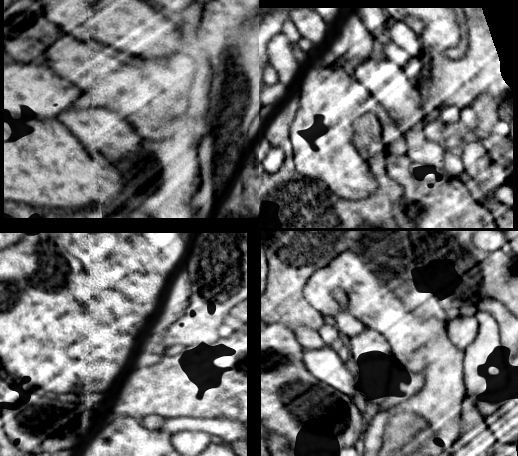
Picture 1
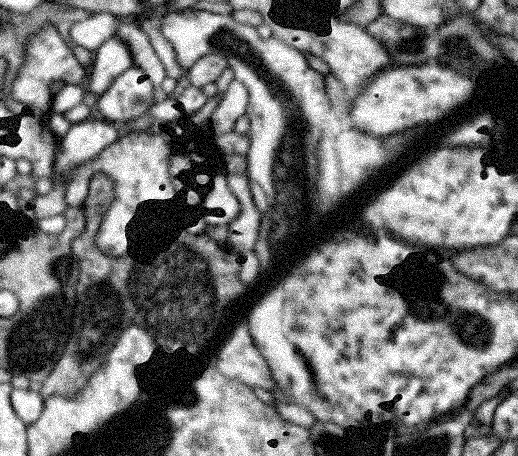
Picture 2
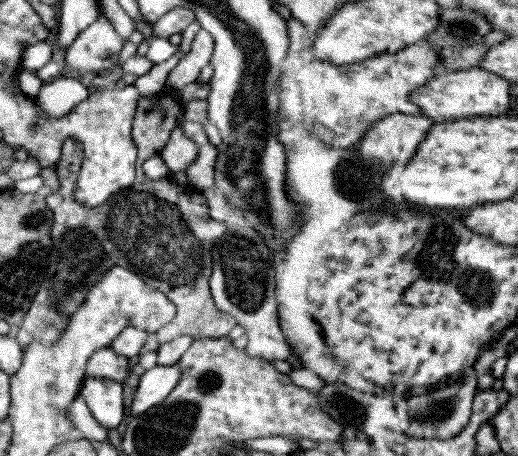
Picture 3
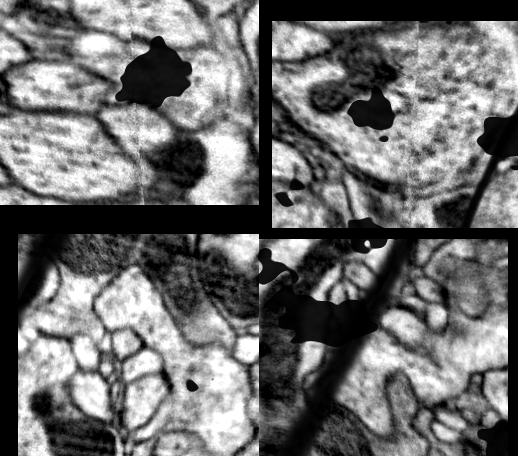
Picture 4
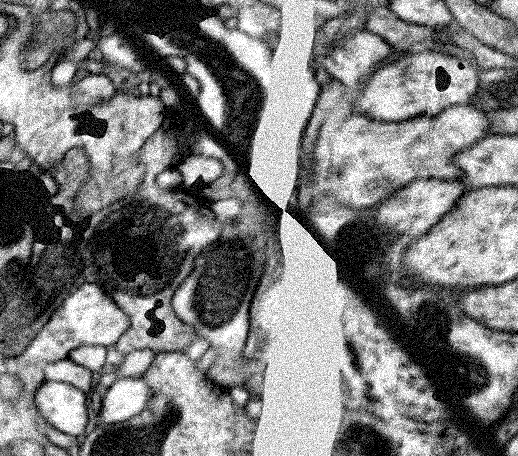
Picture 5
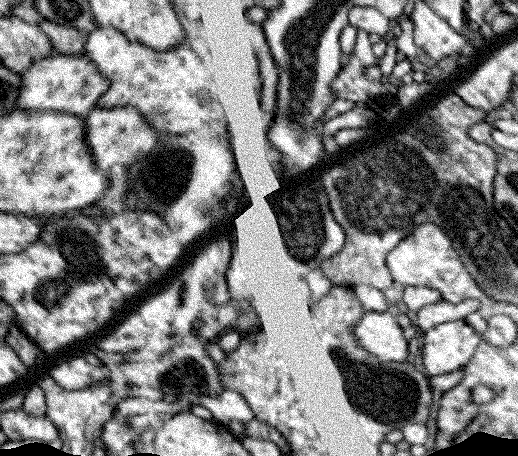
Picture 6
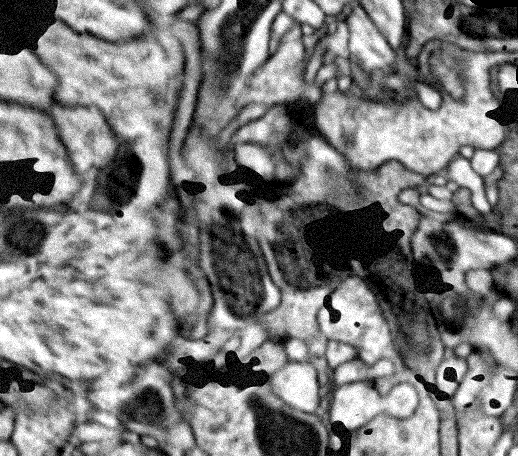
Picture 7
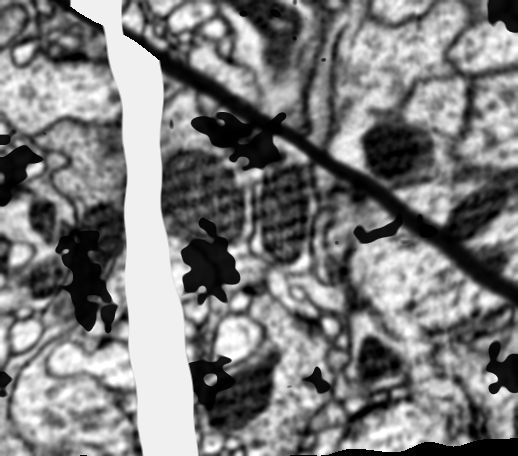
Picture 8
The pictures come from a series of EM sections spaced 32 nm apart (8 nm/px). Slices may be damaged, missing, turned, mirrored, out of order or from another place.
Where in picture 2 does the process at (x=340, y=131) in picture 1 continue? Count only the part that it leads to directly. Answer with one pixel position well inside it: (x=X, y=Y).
(x=138, y=164)

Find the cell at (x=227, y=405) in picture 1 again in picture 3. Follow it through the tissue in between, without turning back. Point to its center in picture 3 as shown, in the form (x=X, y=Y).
(x=224, y=397)

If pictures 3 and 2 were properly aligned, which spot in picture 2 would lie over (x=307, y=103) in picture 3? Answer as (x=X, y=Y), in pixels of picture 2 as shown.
(x=346, y=172)

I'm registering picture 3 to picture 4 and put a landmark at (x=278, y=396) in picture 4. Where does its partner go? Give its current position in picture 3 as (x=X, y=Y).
(x=243, y=156)

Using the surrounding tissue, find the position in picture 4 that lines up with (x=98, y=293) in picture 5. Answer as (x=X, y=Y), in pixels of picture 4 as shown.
(x=124, y=274)

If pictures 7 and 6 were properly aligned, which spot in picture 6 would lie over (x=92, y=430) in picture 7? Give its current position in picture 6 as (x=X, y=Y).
(x=135, y=404)

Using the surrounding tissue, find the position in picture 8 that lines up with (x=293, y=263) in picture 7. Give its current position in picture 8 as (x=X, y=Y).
(x=227, y=215)

